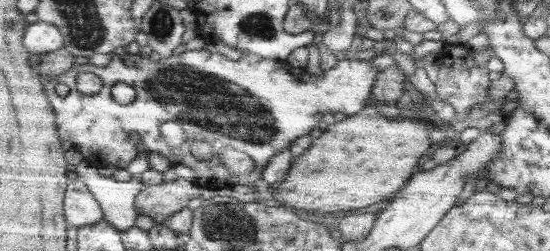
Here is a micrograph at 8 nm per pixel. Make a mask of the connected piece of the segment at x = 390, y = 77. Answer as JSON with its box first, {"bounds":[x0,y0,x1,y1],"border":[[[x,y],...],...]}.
{"bounds":[270,67,428,217],"border":[[[398,67],[384,69],[378,75],[366,109],[354,117],[346,117],[344,121],[330,125],[306,153],[294,157],[292,171],[286,175],[286,179],[270,187],[272,199],[282,207],[316,213],[322,217],[336,215],[340,211],[350,215],[378,209],[390,201],[390,195],[400,191],[406,179],[414,173],[418,157],[428,149],[428,131],[424,125],[416,125],[414,117],[404,117],[400,113],[390,121],[378,109],[380,105],[402,99],[404,81],[406,79]]]}

